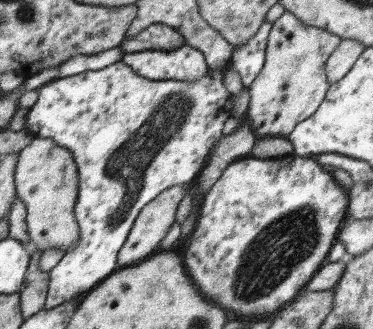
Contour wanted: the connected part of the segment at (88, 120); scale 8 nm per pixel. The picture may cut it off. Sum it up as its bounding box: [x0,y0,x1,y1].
[25,20,272,311]

